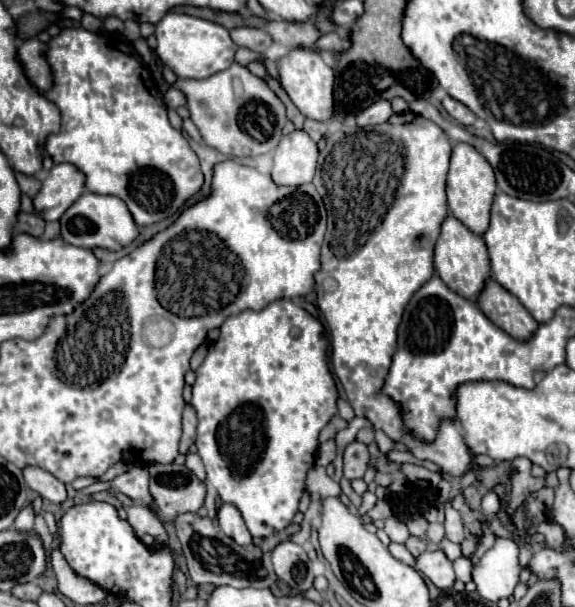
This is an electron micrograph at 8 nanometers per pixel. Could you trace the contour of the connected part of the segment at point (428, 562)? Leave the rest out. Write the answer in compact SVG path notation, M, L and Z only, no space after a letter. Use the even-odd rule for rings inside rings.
M425 551L419 559L415 569L425 575L427 579L431 579L439 589L451 589L455 585L455 571L451 561L445 557L443 551L435 551L429 553Z

